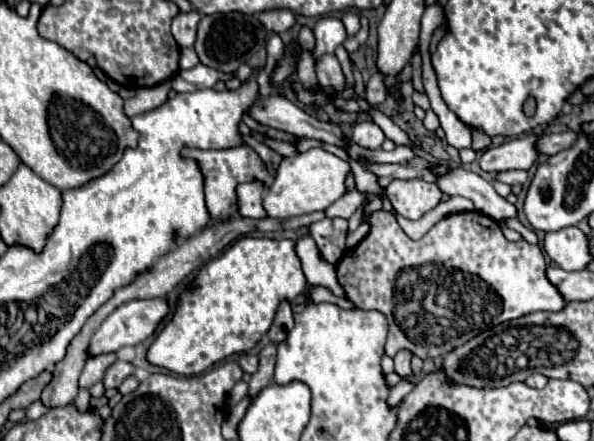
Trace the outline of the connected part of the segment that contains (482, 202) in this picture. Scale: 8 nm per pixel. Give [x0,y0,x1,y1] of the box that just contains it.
[438,167,518,221]

